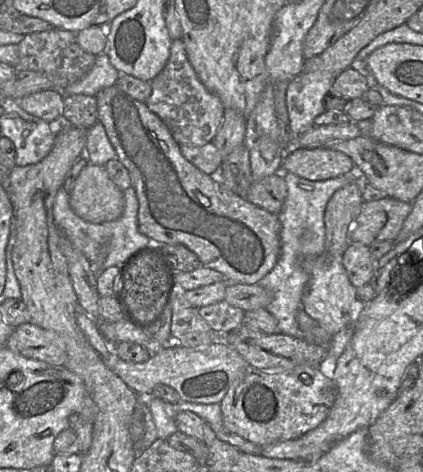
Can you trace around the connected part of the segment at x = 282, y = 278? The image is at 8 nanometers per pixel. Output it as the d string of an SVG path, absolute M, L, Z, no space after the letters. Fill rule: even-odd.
M282 172L287 185L287 197L278 214L281 224L281 250L275 267L258 283L268 290L273 298L267 310L278 322L281 333L304 338L296 319L296 312L302 306L302 298L308 287L309 275L303 266L306 257L325 254L325 210L331 196L350 181L359 176L347 174L322 181L311 181L296 174Z

